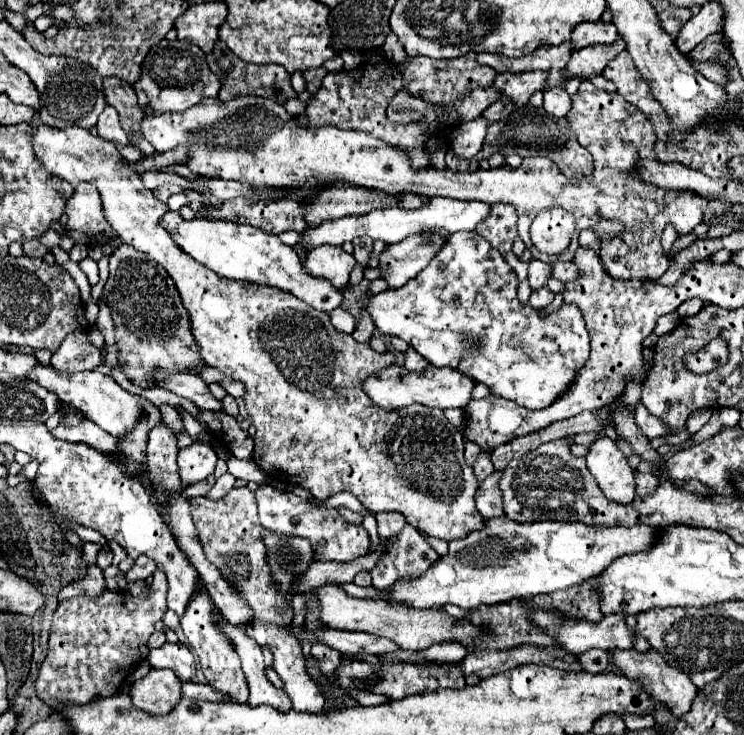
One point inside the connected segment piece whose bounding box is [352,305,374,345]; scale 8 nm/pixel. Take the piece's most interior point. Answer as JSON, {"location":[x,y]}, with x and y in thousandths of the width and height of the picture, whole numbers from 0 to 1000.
{"location":[489,450]}

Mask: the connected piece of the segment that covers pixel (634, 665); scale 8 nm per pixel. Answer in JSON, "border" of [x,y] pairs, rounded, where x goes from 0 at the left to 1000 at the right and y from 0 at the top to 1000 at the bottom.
{"border":[[[828,883],[828,886],[823,886],[823,891],[825,891],[825,905],[833,907],[841,921],[852,921],[855,927],[860,927],[863,937],[868,937],[868,943],[874,943],[876,951],[890,956],[909,978],[927,967],[927,959],[930,959],[930,954],[935,948],[933,929],[925,924],[922,916],[914,916],[911,910],[901,907],[879,883],[866,888],[866,891],[858,888],[855,883],[844,883],[844,886]]]}

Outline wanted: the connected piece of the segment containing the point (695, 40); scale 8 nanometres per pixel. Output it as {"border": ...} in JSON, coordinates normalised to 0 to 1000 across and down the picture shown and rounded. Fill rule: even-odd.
{"border":[[[962,1],[949,4],[938,20],[927,23],[927,29],[914,42],[909,61],[914,72],[927,72],[957,45],[970,45],[970,7]]]}

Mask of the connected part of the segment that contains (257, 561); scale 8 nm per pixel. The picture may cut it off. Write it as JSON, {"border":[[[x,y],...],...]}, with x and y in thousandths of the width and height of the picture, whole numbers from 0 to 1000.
{"border":[[[312,665],[301,679],[282,682],[277,676],[255,679],[261,714],[266,720],[266,731],[272,736],[277,761],[288,766],[296,780],[317,796],[317,801],[331,812],[341,831],[341,853],[328,853],[331,864],[347,872],[349,878],[360,878],[368,891],[368,910],[382,927],[382,940],[387,943],[392,962],[398,967],[411,970],[435,970],[435,946],[427,932],[411,916],[411,902],[406,894],[403,875],[395,864],[387,861],[387,850],[392,845],[392,829],[382,810],[366,796],[363,771],[358,766],[358,744],[352,739],[352,714],[347,709],[344,676],[336,665]]]}

